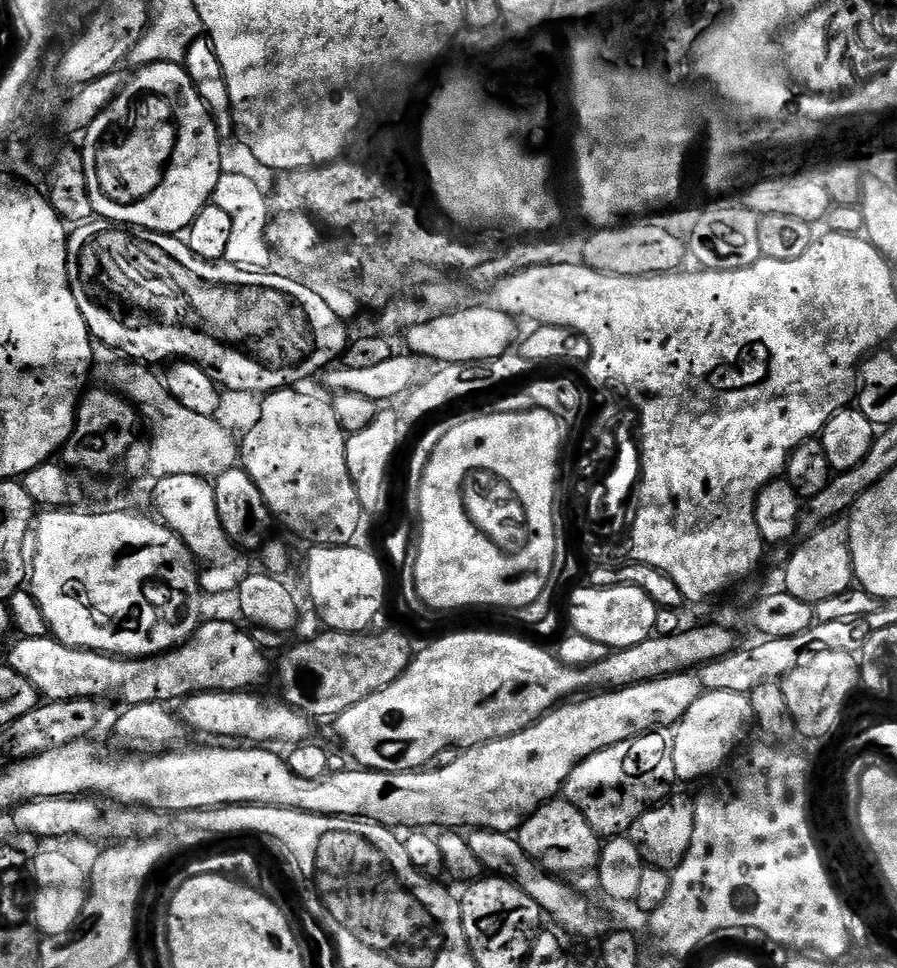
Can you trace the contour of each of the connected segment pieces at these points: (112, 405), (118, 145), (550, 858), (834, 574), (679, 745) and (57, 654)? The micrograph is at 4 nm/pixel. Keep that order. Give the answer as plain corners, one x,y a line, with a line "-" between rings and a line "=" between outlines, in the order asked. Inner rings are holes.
112,391
113,393
90,392
79,401
76,425
72,427
72,436
64,443
62,449
62,457
64,456
65,460
63,463
72,470
102,466
102,462
107,462
112,459
112,456
117,456
119,451
127,445
131,436
138,431
137,409
131,403
128,405
122,397
115,396
115,394
120,394
115,391
=
147,64
145,68
137,68
125,79
124,87
110,102
98,118
88,127
88,131
83,133
82,151
84,154
84,169
86,170
86,186
88,187
87,203
90,205
97,217
102,220
111,220
114,224
127,226
130,228
144,228
148,232
166,232
169,234
183,233
198,218
198,214
211,201
218,186
220,170
220,146
222,138
218,134
216,124
212,121
212,114
208,107
202,102
198,90
188,77
188,71
178,64
=
553,798
541,808
536,809
518,829
518,839
521,846
538,863
549,872
560,878
572,878
568,876
580,876
574,880
575,887
580,890
588,890
593,887
593,873
595,873
600,861
602,847
601,837
586,822
584,815
569,804
563,798
=
828,522
817,527
811,533
812,536
792,557
784,568
783,591
794,594
794,598
802,598
802,602
815,606
822,602
822,598
834,598
834,594
842,594
846,589
853,587
852,559
850,558
850,546
848,545
848,529
843,523
=
730,690
701,691
698,702
694,702
684,717
676,721
676,733
673,731
670,736
677,781
700,780
703,776
718,771
720,767
721,771
737,751
736,743
739,742
740,735
753,720
751,695
=
204,620
192,636
167,652
143,659
110,656
71,648
51,635
42,638
25,636
8,652
7,667
12,668
45,701
91,700
116,695
121,705
179,702
195,692
243,692
255,689
268,672
268,660
256,640
243,632
239,623

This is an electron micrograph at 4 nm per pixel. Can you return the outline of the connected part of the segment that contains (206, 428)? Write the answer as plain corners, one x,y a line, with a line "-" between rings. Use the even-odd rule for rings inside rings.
148,370
144,376
144,385
137,394
135,403
141,409
148,408
148,428
152,431
152,440
148,444
147,471
153,472
156,480
170,474
194,474
205,478
215,478
226,470
237,467
238,440
232,432
220,424
216,416
194,414
186,410
182,402
168,395
167,387
156,385
155,371

